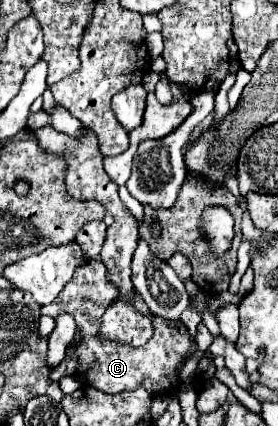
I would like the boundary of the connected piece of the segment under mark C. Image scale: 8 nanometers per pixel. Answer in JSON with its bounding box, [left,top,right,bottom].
[40,260,198,398]

